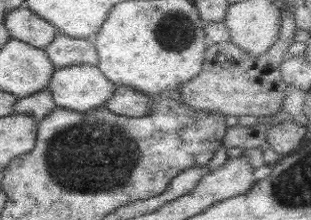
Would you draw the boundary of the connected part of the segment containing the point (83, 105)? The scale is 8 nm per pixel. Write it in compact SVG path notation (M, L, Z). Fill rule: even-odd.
M82 64L53 71L47 88L56 107L85 113L103 107L115 85L96 66Z

